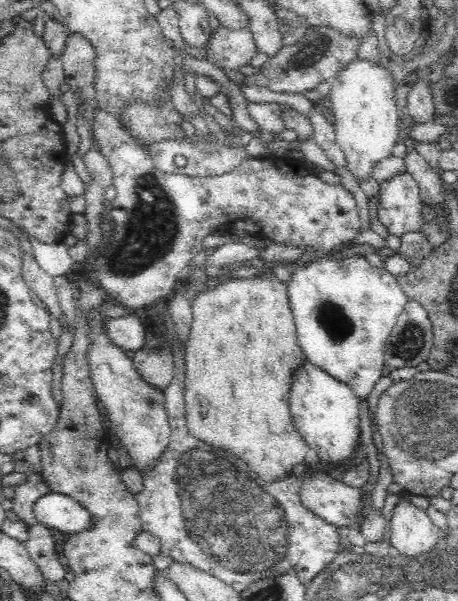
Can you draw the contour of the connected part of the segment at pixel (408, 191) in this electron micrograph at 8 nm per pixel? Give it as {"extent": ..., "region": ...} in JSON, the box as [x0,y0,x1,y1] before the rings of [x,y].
{"extent":[377,173,424,238],"region":[[[409,173],[399,174],[399,176],[383,182],[380,191],[381,202],[379,202],[377,218],[381,224],[385,225],[389,235],[402,238],[407,233],[417,232],[423,222],[419,210],[424,207],[424,203],[421,199],[419,186],[412,176]]]}

